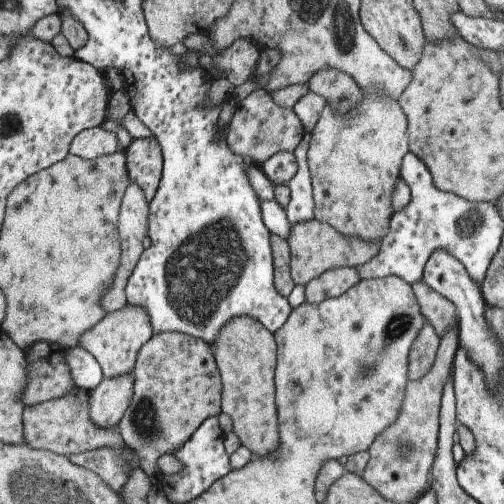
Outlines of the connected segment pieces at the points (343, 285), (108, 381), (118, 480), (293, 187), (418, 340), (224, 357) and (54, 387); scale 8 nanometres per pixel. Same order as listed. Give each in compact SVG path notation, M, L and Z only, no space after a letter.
M356 267L327 270L305 284L306 302L318 304L323 300L340 296L361 279Z
M119 374L106 378L92 391L89 414L91 419L104 428L118 426L128 406L133 400L135 374Z
M126 446L122 453L113 449L96 449L67 456L75 465L91 470L104 480L113 491L120 490L127 481L132 469L139 467L139 461L133 451Z
M305 133L303 141L300 142L293 152L299 164L298 170L286 183L290 191L290 202L284 210L292 226L311 221L315 218L315 200L313 197L311 174L307 165L309 138L310 134Z
M425 322L413 340L408 355L407 375L410 381L422 378L433 365L440 344L434 327Z
M232 317L211 344L221 376L221 412L233 420L233 431L250 454L263 457L279 445L278 413L275 387L277 346L274 333L252 317Z
M36 341L26 350L29 366L29 383L23 392L26 407L62 398L74 387L63 357L67 350L48 341Z

